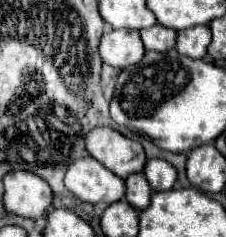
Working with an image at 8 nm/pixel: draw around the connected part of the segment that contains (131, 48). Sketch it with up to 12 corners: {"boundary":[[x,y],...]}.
{"boundary":[[112,29],[100,39],[106,65],[136,65],[144,57],[138,31]]}

